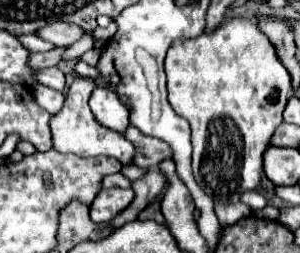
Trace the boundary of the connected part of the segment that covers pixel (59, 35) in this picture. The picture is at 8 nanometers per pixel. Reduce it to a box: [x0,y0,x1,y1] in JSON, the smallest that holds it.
[35,21,81,47]

